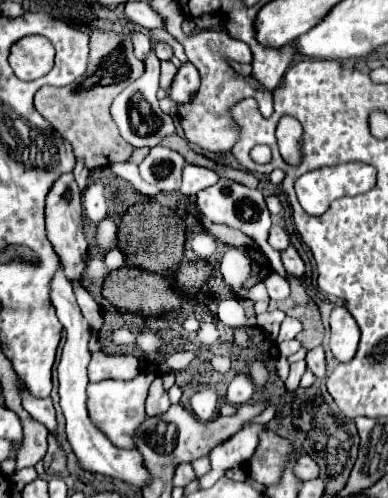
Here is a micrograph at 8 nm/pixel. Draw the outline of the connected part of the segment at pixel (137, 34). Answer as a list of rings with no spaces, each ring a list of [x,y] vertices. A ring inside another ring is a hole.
[[[133,30],[131,36],[133,36],[133,46],[135,46],[135,56],[137,56],[139,60],[145,60],[145,56],[147,56],[147,52],[149,52],[149,48],[151,48],[147,34],[141,32],[141,30]]]

